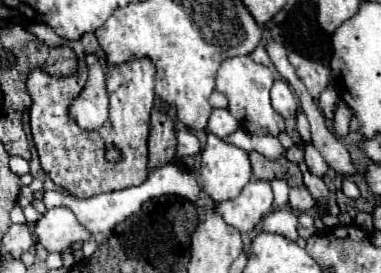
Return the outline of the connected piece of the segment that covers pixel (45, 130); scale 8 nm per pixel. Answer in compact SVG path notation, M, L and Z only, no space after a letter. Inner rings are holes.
M34 23L28 27L30 33L34 33L44 45L48 47L60 47L68 45L76 51L80 59L80 69L74 77L50 77L48 73L36 69L28 77L28 91L32 97L30 107L30 125L32 125L32 137L34 145L40 155L40 163L44 173L52 179L54 185L62 187L70 195L78 199L94 197L100 193L110 193L126 187L134 187L146 181L148 177L148 133L150 133L150 111L154 107L154 63L150 59L130 59L122 65L114 65L112 69L104 61L104 53L92 33L84 35L78 41L64 39L56 35L48 25ZM86 53L94 53L98 61L104 67L106 75L106 87L110 93L110 117L100 129L86 131L80 129L70 117L68 107L72 99L82 91L86 79L88 79L88 67L86 67ZM112 145L120 149L120 161L114 165L106 159L106 147Z

